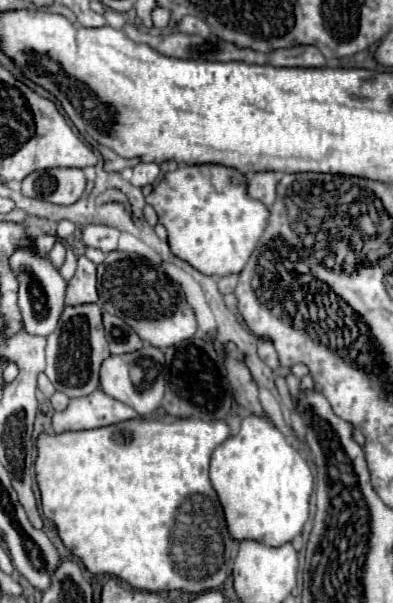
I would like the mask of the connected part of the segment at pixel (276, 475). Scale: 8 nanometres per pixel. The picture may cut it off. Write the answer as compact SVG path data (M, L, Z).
M242 419L240 431L214 449L210 481L222 503L228 531L236 541L250 539L280 547L300 535L310 519L310 493L314 485L310 467L268 419Z

